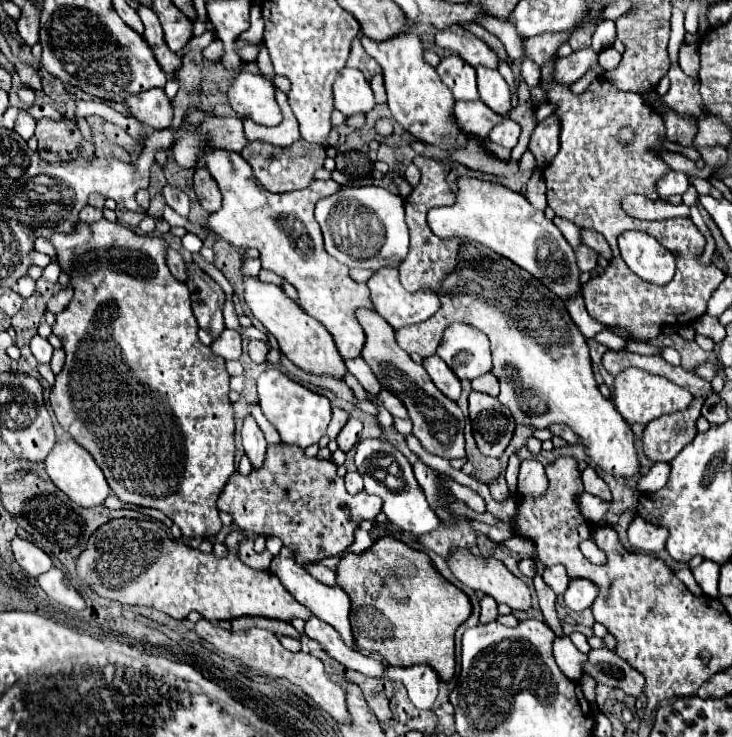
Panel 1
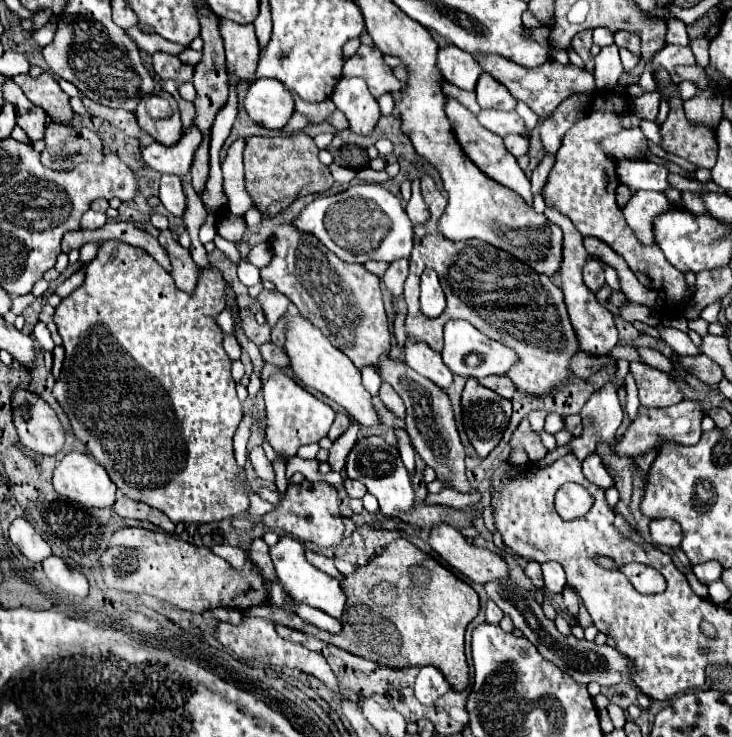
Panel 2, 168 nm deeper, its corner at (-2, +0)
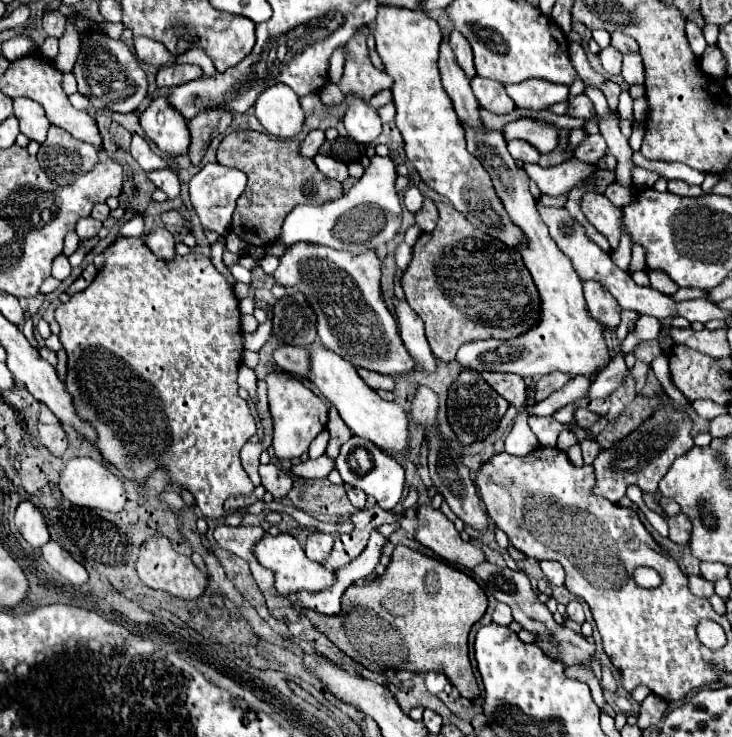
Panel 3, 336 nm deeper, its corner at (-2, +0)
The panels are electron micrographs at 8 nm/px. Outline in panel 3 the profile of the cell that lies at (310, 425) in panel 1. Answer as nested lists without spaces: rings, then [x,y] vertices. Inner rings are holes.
[[[270,372],[266,374],[264,380],[268,384],[268,404],[274,420],[272,448],[276,452],[276,458],[278,460],[300,458],[304,452],[308,452],[310,442],[326,428],[328,404],[320,396],[316,396],[310,388],[306,388],[298,378],[290,378],[282,372]]]

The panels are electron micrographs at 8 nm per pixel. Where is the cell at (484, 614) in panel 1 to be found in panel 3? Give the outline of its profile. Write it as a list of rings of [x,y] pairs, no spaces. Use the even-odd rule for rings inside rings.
[[[496,604],[496,610],[492,614],[492,622],[500,624],[500,626],[508,626],[512,622],[512,612],[506,604]]]

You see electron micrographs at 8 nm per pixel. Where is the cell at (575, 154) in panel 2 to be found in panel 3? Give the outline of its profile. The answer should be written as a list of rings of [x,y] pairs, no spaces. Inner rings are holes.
[[[584,192],[584,196],[580,198],[580,208],[584,212],[584,216],[588,218],[588,222],[608,238],[612,250],[618,248],[620,242],[620,218],[622,218],[622,210],[614,208],[612,202],[604,196],[604,194],[596,194],[596,192]]]

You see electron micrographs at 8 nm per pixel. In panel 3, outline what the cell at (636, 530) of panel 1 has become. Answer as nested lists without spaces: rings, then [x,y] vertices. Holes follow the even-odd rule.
[[[676,514],[676,516],[670,516],[666,518],[668,520],[668,528],[670,528],[670,540],[676,542],[676,544],[688,544],[690,540],[690,530],[692,530],[692,524],[688,520],[688,516],[684,514]]]

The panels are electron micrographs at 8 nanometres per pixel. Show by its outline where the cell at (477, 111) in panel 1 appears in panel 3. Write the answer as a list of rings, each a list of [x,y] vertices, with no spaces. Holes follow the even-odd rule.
[[[518,118],[514,122],[504,124],[502,134],[504,134],[506,140],[514,140],[514,138],[526,140],[534,148],[538,148],[540,152],[554,150],[556,148],[556,140],[558,140],[558,134],[556,134],[556,130],[552,126],[540,124],[540,122],[530,120],[530,118]]]

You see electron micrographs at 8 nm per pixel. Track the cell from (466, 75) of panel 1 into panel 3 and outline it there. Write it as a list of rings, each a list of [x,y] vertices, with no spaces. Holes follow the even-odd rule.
[[[452,32],[450,34],[450,40],[448,40],[450,48],[454,50],[456,54],[456,62],[458,66],[466,72],[468,78],[474,78],[476,76],[476,68],[474,68],[474,60],[472,60],[472,48],[468,44],[468,40],[464,40],[464,36],[460,36],[460,32]]]

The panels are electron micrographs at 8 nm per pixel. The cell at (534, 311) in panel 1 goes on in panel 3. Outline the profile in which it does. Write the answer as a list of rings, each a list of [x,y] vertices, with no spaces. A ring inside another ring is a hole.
[[[436,202],[440,220],[432,232],[424,232],[414,244],[412,262],[404,272],[402,288],[410,308],[422,318],[426,326],[426,338],[438,360],[452,362],[460,344],[468,340],[508,340],[508,336],[522,336],[540,322],[540,296],[538,288],[520,258],[520,254],[500,240],[482,234],[478,228],[472,228],[450,204]]]

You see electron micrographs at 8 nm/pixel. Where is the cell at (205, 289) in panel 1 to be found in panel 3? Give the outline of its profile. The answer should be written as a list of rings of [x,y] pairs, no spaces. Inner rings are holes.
[[[154,228],[146,236],[146,246],[162,260],[172,260],[176,256],[176,240],[166,228]]]

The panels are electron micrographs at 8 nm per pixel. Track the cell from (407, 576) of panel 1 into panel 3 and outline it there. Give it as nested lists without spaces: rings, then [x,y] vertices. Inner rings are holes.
[[[396,546],[386,566],[386,574],[378,576],[366,584],[352,584],[342,594],[342,612],[334,618],[322,616],[318,612],[308,610],[306,618],[330,640],[334,642],[346,656],[360,662],[368,670],[410,670],[410,672],[444,672],[448,680],[458,688],[458,692],[472,700],[478,696],[478,684],[468,660],[468,632],[474,622],[482,618],[486,612],[488,600],[484,590],[464,572],[454,566],[424,556],[408,546]]]

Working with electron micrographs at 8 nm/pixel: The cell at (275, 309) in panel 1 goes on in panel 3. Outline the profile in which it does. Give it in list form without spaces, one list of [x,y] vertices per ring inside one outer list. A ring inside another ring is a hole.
[[[312,346],[310,352],[310,382],[324,394],[324,398],[338,410],[346,426],[360,438],[374,442],[384,452],[404,452],[408,440],[408,418],[402,406],[396,402],[382,400],[356,372],[348,360],[340,358],[336,352],[324,346]]]

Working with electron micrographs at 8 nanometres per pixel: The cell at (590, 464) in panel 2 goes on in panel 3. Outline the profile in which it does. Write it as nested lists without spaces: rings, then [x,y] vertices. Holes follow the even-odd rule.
[[[584,440],[580,442],[580,448],[582,448],[582,456],[584,456],[584,464],[592,464],[600,452],[600,444],[598,442],[592,442],[592,440]]]

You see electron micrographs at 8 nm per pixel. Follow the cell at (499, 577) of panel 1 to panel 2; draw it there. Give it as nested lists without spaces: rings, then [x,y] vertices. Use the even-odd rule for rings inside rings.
[[[438,524],[432,528],[428,544],[464,578],[474,584],[486,584],[508,576],[506,562],[488,548],[468,544],[460,530],[450,524]]]

